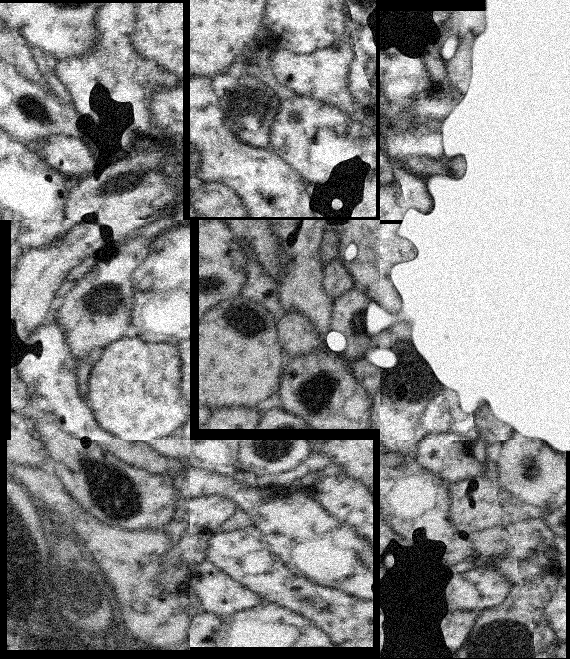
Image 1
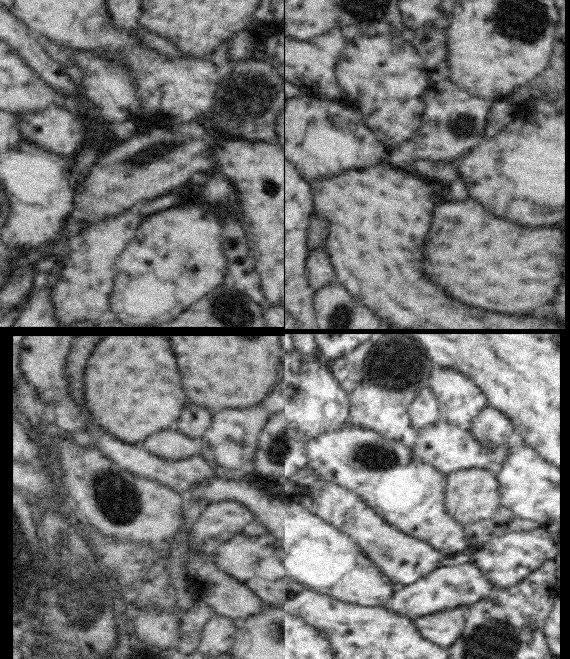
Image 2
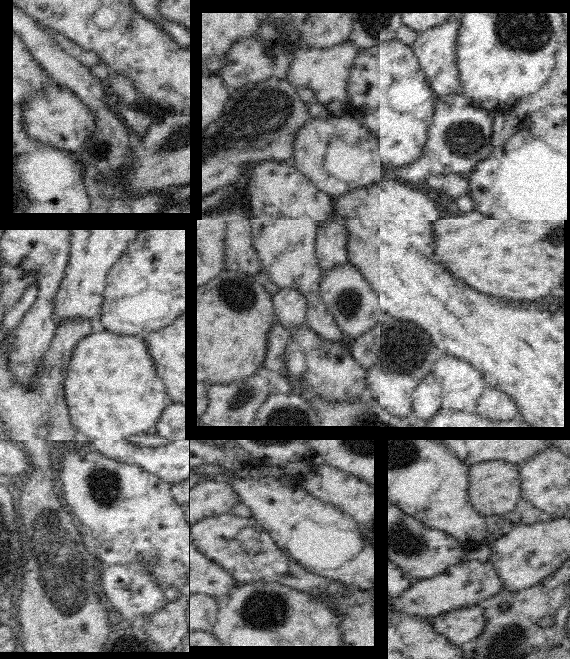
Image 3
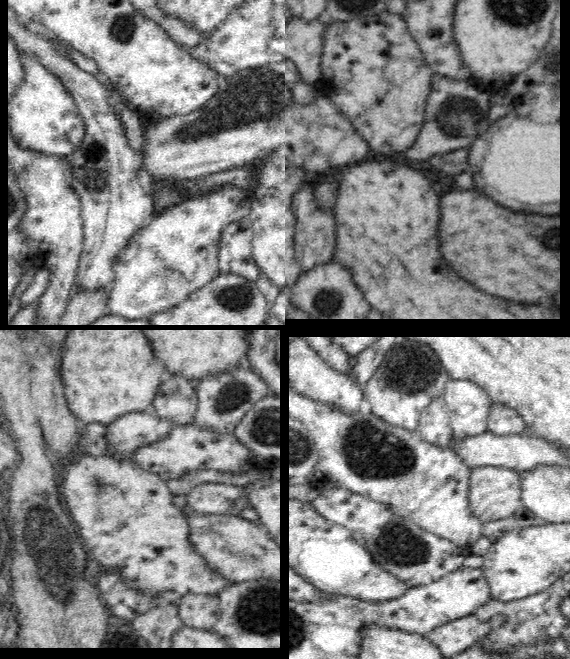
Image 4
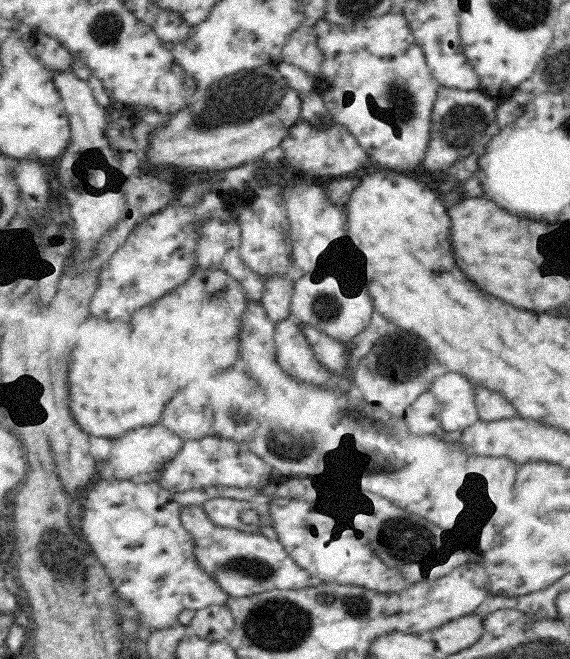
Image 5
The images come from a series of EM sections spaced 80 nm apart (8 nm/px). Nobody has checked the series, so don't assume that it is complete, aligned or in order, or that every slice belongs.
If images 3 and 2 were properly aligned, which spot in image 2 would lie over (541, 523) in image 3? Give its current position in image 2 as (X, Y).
(522, 528)

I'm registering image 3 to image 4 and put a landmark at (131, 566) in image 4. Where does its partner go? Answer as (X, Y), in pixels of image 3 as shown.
(136, 571)

